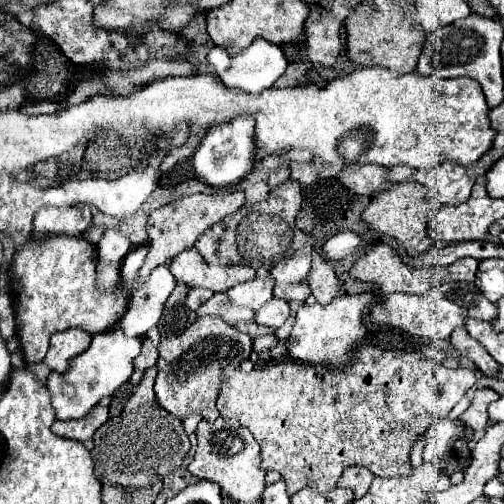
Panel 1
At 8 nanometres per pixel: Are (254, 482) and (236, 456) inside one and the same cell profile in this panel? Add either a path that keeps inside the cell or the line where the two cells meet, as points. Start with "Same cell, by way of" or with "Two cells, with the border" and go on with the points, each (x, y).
Same cell, by way of (237, 473)

